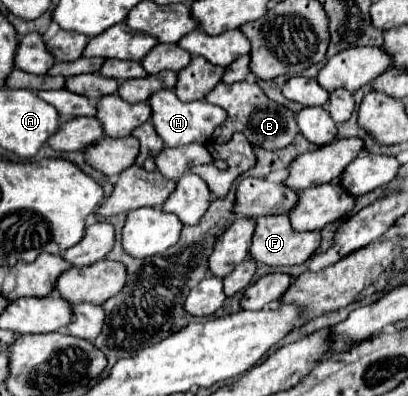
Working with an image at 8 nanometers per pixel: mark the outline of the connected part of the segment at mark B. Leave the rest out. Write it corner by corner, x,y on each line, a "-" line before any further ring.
240,81
240,83
232,83
232,85
218,83
206,95
206,101
226,109
226,113
228,113
226,125
220,125
212,135
212,139
216,143
226,143
226,141
230,141
230,137
236,131
242,131
254,147
274,151
274,149
282,149
282,147
290,145
290,141
298,135
294,113
290,109
286,109
284,105
272,103
256,83
248,83
248,81

